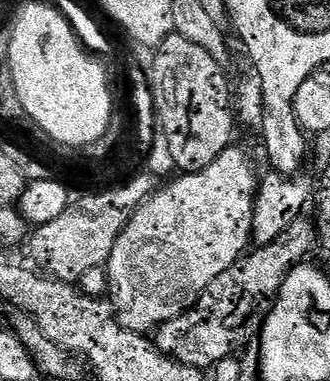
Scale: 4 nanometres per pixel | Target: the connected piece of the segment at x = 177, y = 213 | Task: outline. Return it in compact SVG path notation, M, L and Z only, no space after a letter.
M238 146L224 150L217 162L205 170L176 177L172 184L164 188L162 185L152 192L131 216L105 265L109 303L122 324L134 332L154 333L162 324L188 312L201 298L209 282L213 282L217 274L225 274L225 270L229 270L229 266L233 266L252 243L257 175L250 158Z

